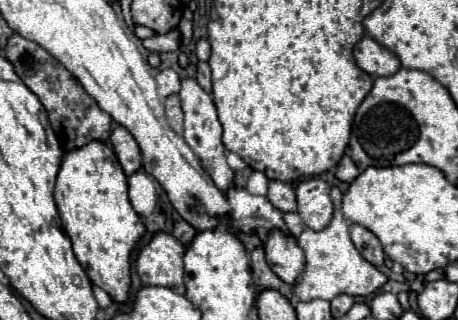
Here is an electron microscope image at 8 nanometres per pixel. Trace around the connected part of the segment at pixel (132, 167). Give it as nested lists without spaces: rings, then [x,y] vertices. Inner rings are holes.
[[[117,127],[115,133],[111,133],[111,145],[115,149],[115,155],[125,171],[125,175],[133,175],[141,169],[141,151],[133,135],[125,127]]]

